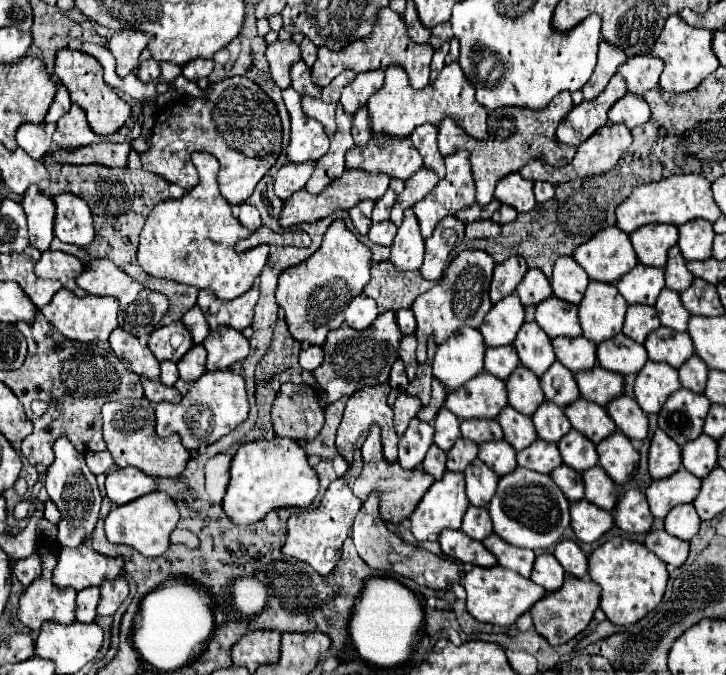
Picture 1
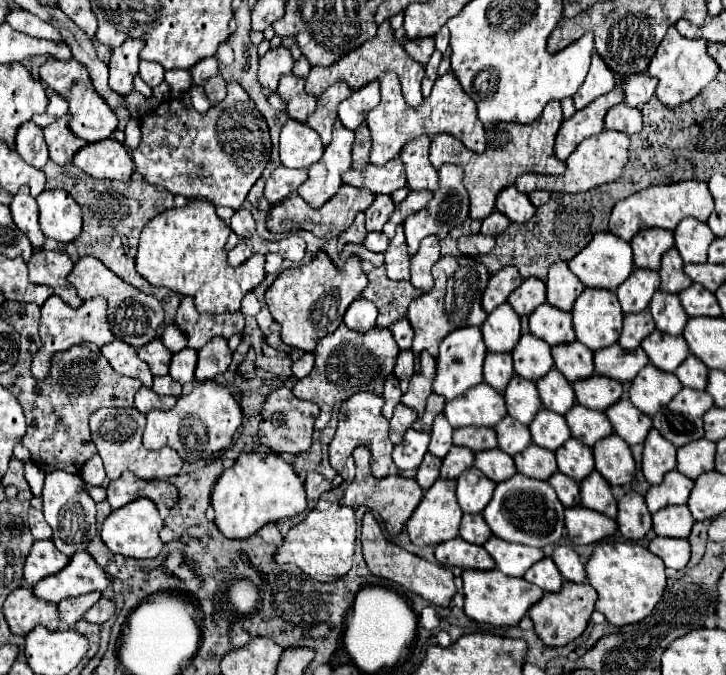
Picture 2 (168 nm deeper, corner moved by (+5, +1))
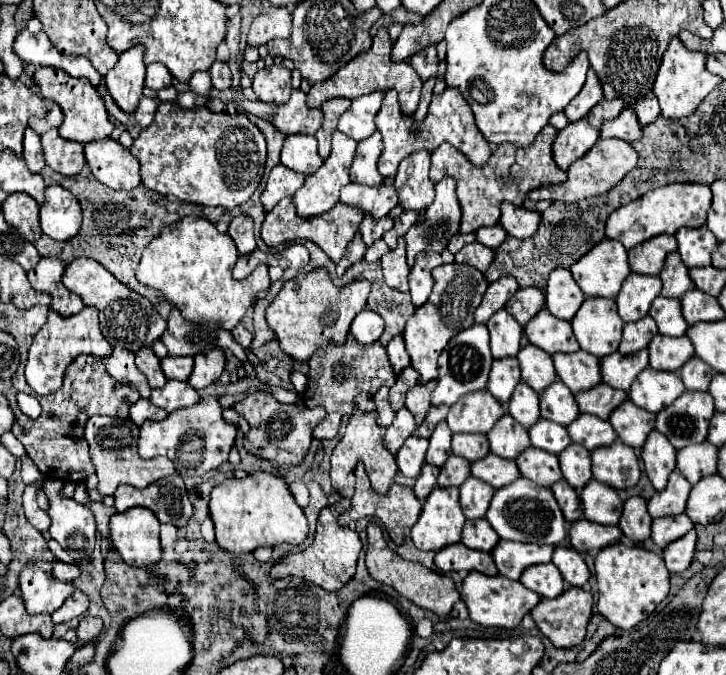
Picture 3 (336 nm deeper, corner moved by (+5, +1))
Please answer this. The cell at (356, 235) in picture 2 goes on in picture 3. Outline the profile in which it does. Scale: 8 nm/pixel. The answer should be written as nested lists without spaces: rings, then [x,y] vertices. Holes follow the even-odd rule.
[[[357,232],[355,238],[353,238],[353,242],[349,244],[349,250],[345,250],[345,258],[341,258],[341,262],[337,264],[337,276],[343,276],[343,272],[345,272],[351,264],[363,260],[365,248],[367,248],[367,246],[365,246],[365,242],[361,240],[361,232]]]

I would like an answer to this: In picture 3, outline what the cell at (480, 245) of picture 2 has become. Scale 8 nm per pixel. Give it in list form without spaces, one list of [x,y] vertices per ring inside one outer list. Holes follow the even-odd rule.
[[[471,242],[461,252],[455,254],[455,262],[459,262],[459,264],[465,262],[481,272],[485,272],[485,268],[491,264],[491,260],[493,260],[493,250],[479,242]]]

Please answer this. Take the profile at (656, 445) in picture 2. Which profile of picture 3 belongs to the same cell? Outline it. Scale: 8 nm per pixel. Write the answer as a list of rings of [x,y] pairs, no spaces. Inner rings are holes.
[[[653,430],[647,436],[641,458],[645,464],[645,474],[649,476],[655,490],[665,488],[667,478],[675,468],[675,452],[677,450],[673,450],[673,446],[669,446],[669,440],[661,432]]]

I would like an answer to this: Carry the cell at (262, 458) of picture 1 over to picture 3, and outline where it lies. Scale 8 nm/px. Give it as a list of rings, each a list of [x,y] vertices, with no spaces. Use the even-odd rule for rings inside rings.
[[[251,472],[245,478],[227,478],[211,490],[209,516],[215,524],[217,544],[235,554],[253,552],[257,546],[277,546],[281,542],[301,544],[309,526],[301,506],[289,492],[287,482],[271,472]]]

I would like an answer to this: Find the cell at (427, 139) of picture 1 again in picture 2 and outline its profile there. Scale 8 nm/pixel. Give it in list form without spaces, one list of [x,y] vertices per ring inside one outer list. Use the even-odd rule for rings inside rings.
[[[417,138],[413,142],[409,142],[409,146],[405,146],[405,150],[401,150],[399,158],[405,166],[405,174],[407,174],[407,188],[409,190],[437,190],[437,172],[433,172],[431,162],[429,162],[429,138]]]

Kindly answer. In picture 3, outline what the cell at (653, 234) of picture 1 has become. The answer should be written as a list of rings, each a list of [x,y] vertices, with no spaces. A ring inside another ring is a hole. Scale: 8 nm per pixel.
[[[655,236],[649,242],[629,250],[629,266],[639,274],[659,274],[669,252],[677,250],[675,236]]]

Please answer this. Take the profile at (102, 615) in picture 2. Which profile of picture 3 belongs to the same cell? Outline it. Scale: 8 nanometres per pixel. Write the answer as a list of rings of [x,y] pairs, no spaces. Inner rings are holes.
[[[83,616],[83,620],[81,620],[79,626],[77,626],[77,638],[79,638],[81,642],[89,642],[89,640],[97,638],[101,630],[103,630],[103,620],[101,620],[99,616],[97,616],[97,618],[93,618],[93,616]]]

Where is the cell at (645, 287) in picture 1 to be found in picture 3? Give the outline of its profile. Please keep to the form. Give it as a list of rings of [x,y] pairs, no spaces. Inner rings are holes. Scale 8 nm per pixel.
[[[631,272],[625,278],[625,282],[617,294],[619,316],[623,318],[623,322],[633,322],[633,320],[647,316],[651,302],[659,296],[659,292],[661,292],[659,276]]]

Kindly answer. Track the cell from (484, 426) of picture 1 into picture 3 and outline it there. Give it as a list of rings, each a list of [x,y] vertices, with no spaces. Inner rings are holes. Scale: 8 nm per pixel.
[[[453,434],[453,454],[475,462],[489,452],[489,440],[485,434]]]

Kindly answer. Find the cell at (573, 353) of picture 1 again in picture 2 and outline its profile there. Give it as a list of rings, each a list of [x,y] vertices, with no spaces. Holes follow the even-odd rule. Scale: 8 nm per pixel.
[[[571,342],[571,344],[565,344],[565,346],[555,346],[555,348],[551,348],[551,354],[553,354],[553,360],[555,360],[555,368],[571,384],[595,374],[593,350],[589,350],[581,342]]]

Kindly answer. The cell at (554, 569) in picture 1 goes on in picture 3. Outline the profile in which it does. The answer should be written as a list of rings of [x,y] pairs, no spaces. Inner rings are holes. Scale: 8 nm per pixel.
[[[553,562],[529,566],[519,580],[543,598],[557,598],[565,590],[565,580],[561,578],[561,572],[557,570],[557,566],[553,566]]]

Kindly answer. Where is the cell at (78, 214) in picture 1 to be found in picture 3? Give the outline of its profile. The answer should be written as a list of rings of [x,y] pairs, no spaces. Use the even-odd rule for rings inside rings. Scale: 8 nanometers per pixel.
[[[49,186],[41,206],[41,230],[53,240],[69,240],[81,228],[81,206],[77,198],[61,188]]]

